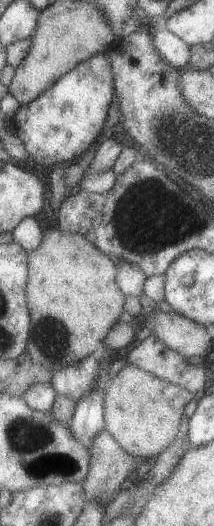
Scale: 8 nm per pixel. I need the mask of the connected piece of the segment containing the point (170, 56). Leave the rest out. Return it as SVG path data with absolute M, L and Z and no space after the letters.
M165 27L154 29L152 33L154 45L164 62L168 62L172 68L180 70L189 67L189 60L192 56L190 45Z

